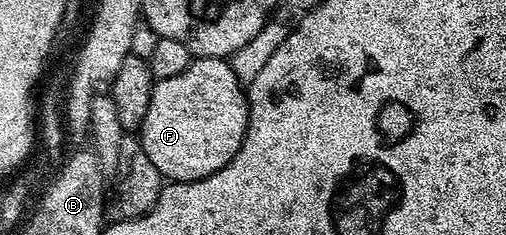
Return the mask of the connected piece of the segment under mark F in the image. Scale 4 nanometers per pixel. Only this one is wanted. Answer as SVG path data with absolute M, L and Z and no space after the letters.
M202 56L193 59L182 74L153 83L150 110L146 110L146 118L138 129L138 147L144 151L146 158L150 158L150 162L154 162L154 166L158 166L165 181L178 184L194 182L222 170L222 166L238 154L247 129L248 97L231 63L218 56Z

